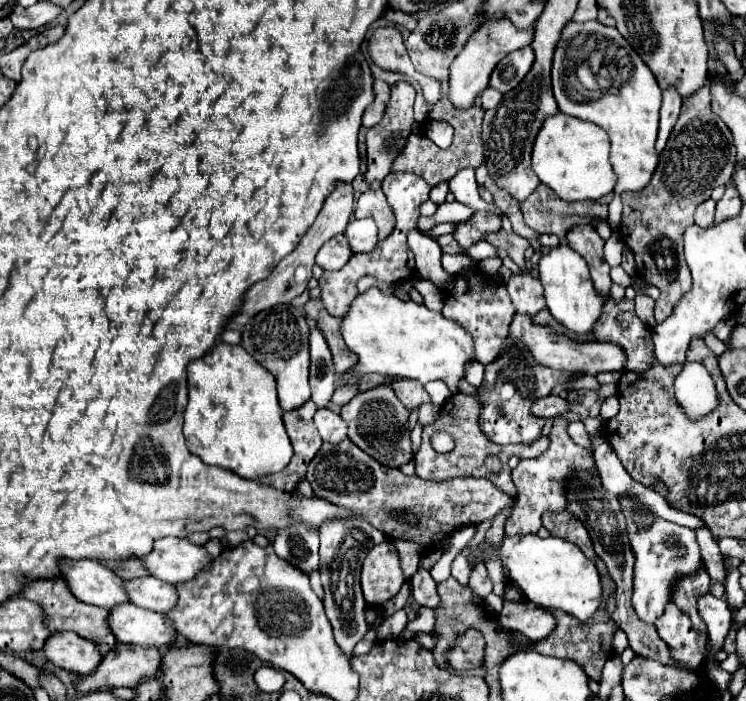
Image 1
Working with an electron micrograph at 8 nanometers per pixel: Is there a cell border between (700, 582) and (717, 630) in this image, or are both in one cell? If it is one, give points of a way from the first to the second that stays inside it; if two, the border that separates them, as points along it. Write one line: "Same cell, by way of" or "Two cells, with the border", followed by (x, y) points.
Two cells, with the border (707, 632), (706, 624), (702, 621), (702, 618), (698, 613), (697, 600), (698, 597), (701, 597), (703, 594), (706, 594), (709, 590)

